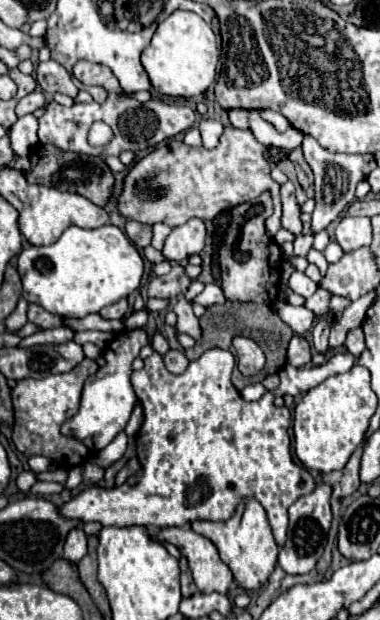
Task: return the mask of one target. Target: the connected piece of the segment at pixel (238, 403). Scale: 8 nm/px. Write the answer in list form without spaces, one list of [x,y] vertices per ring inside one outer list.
[[[208,349],[202,353],[200,359],[192,361],[182,375],[172,375],[158,353],[144,361],[142,371],[132,373],[132,387],[136,397],[144,409],[144,421],[136,435],[138,445],[138,459],[142,465],[142,475],[128,477],[122,487],[114,489],[100,489],[88,487],[72,497],[68,503],[60,507],[62,517],[72,521],[100,521],[102,525],[116,525],[116,527],[130,527],[130,525],[152,525],[152,527],[184,527],[196,519],[208,521],[226,521],[232,517],[236,505],[242,497],[254,497],[268,513],[270,527],[274,531],[276,543],[282,547],[286,541],[286,527],[288,527],[288,507],[302,495],[310,493],[316,485],[312,475],[302,467],[296,465],[290,455],[290,411],[274,407],[274,397],[284,395],[288,385],[294,385],[294,391],[312,389],[320,381],[344,373],[354,365],[354,357],[350,353],[336,353],[330,361],[320,367],[292,367],[286,365],[280,371],[280,387],[268,391],[260,401],[248,403],[240,397],[236,387],[230,381],[234,355],[224,349]]]

